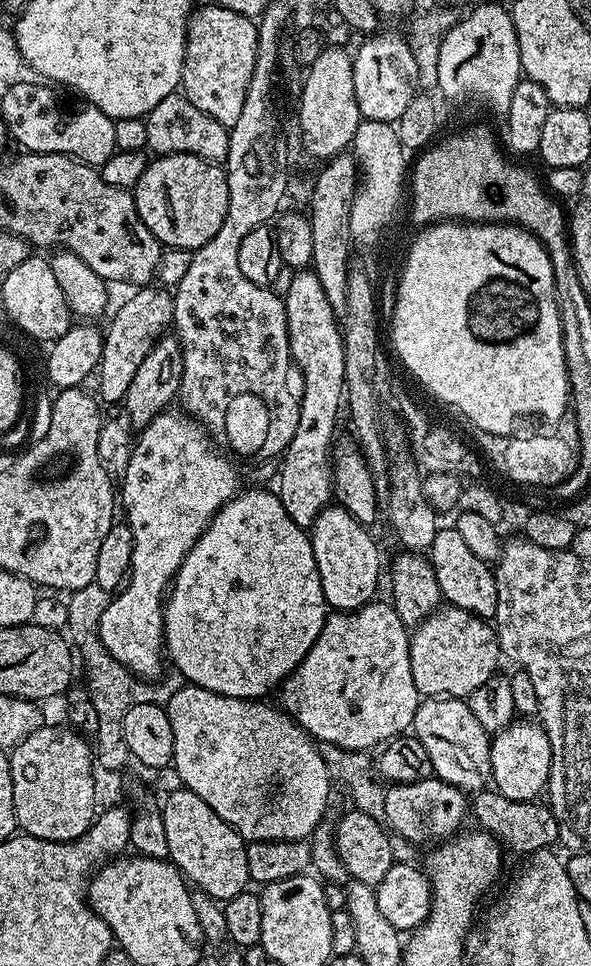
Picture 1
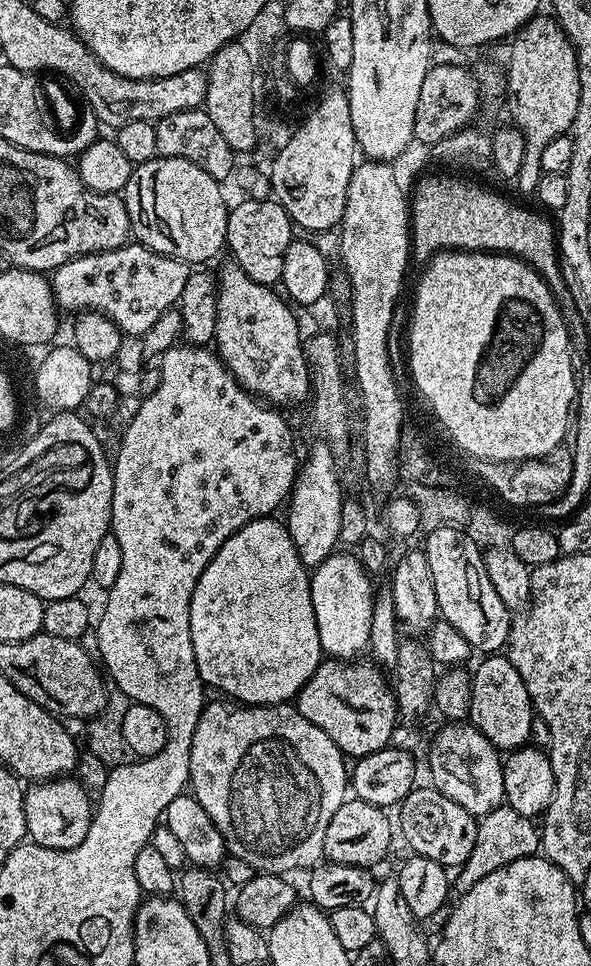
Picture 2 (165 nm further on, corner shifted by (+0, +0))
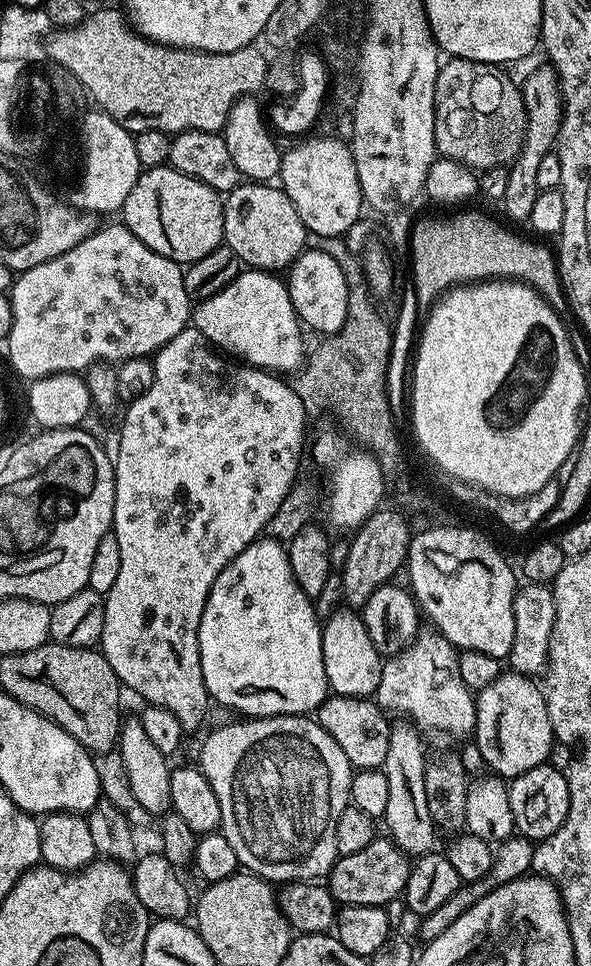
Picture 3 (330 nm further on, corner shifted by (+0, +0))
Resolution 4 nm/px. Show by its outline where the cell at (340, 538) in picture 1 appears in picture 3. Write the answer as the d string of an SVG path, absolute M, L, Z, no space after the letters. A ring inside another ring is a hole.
M348 606L337 607L323 621L320 637L329 689L339 696L371 697L380 684L385 665L374 642L370 642L363 615Z

